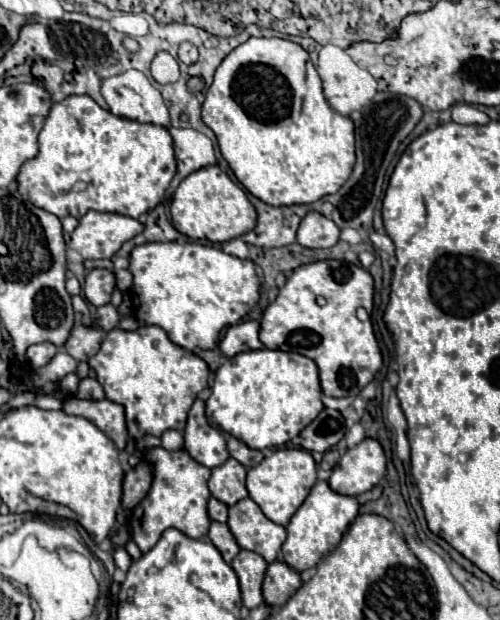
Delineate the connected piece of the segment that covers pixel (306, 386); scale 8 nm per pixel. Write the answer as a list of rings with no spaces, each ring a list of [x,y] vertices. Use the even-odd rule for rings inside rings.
[[[252,350],[252,352],[242,352],[234,358],[224,360],[224,364],[218,368],[214,384],[212,384],[212,394],[206,400],[206,418],[210,426],[216,426],[216,430],[222,430],[230,436],[240,438],[254,450],[264,450],[272,446],[282,446],[296,438],[308,422],[312,422],[320,410],[324,408],[322,404],[322,388],[318,380],[318,368],[314,360],[296,354],[296,352],[282,352],[282,350]]]

